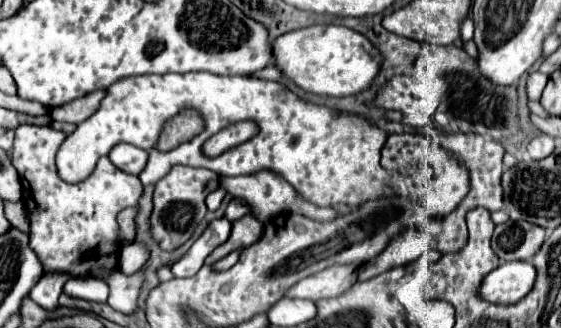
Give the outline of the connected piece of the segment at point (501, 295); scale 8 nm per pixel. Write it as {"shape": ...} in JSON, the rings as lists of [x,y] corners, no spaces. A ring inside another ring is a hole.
{"shape":[[[505,262],[491,270],[479,286],[479,296],[491,304],[515,304],[535,284],[535,268],[529,262]]]}

